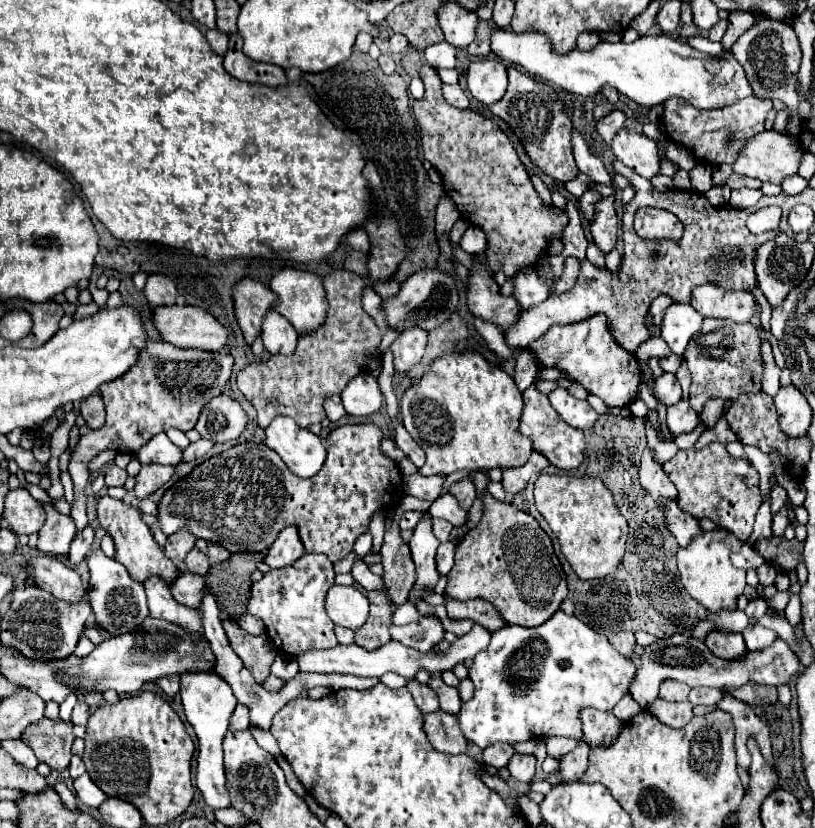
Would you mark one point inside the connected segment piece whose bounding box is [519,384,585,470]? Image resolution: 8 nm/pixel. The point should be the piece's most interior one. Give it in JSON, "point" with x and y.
{"point":[563,445]}

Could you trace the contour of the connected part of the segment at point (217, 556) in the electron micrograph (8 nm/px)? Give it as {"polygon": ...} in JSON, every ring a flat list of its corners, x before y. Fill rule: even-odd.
{"polygon":[[197,540,195,546,209,558,211,564,219,564,223,560,229,560,231,552,225,550,221,544,215,544,215,542,205,542,205,540]]}

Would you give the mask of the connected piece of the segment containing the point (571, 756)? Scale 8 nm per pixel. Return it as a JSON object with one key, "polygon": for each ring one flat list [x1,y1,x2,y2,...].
{"polygon":[[581,742,573,752,565,754,561,760,559,760,559,771,554,774,544,773,540,767,536,767,535,775,533,776,533,781,547,781,551,786,557,786,557,784,563,782,577,782,585,770,587,770,587,756,589,756,590,748]]}

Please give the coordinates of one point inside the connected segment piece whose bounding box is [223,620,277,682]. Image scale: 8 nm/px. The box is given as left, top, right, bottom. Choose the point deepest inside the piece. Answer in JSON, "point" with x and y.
{"point":[257,652]}

